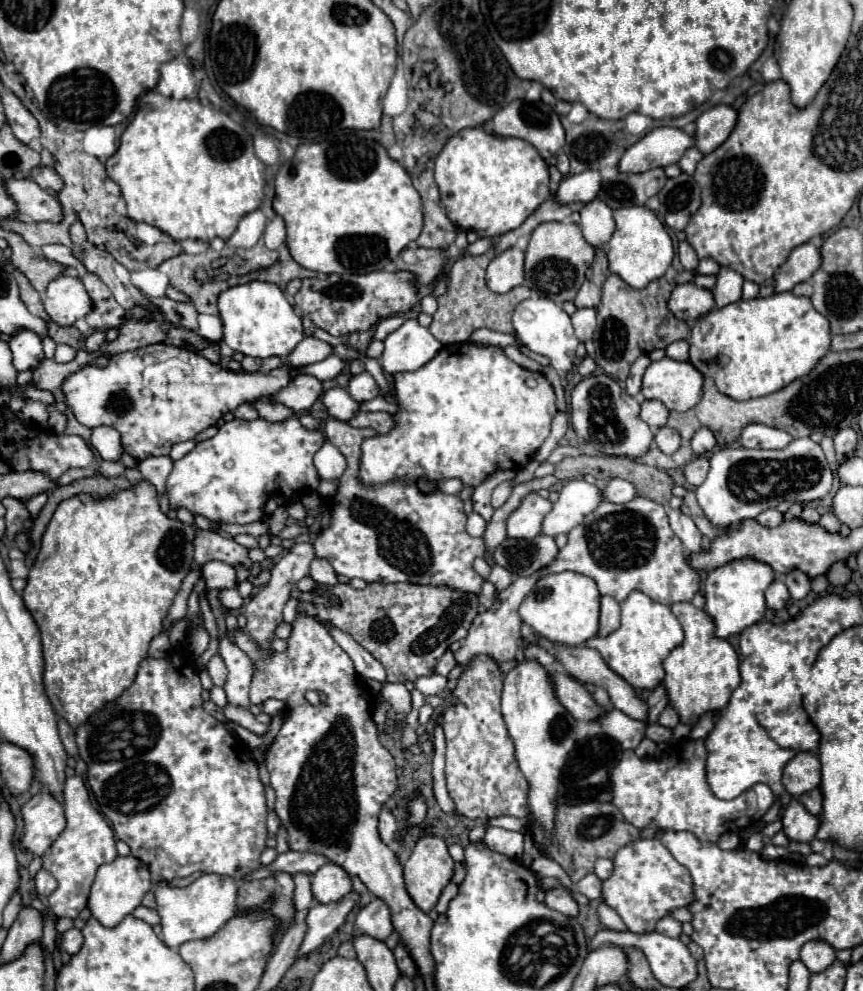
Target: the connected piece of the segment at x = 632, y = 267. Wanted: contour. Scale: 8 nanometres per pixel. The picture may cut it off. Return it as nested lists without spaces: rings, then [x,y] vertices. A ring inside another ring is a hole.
[[[634,205],[616,209],[614,221],[616,221],[616,231],[606,245],[610,273],[620,275],[634,289],[642,289],[650,281],[662,277],[674,259],[674,245],[658,215],[648,207]]]

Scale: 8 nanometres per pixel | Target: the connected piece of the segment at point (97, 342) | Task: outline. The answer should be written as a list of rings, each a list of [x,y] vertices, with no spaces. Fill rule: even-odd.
[[[94,331],[92,335],[88,335],[84,349],[86,349],[86,351],[94,351],[94,349],[98,349],[104,341],[106,341],[106,333],[104,333],[104,331]]]

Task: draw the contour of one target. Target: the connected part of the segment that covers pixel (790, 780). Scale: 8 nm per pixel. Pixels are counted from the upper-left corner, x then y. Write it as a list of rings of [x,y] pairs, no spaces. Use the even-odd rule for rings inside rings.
[[[802,751],[790,759],[784,769],[782,783],[792,797],[800,797],[806,791],[812,791],[820,785],[820,759],[816,751]]]

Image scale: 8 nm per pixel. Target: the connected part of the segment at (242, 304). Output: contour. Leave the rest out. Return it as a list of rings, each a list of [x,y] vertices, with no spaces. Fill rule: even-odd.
[[[250,281],[222,291],[218,297],[218,309],[224,327],[224,345],[250,357],[290,355],[304,337],[302,319],[294,313],[294,307],[288,303],[282,289],[268,281]]]

